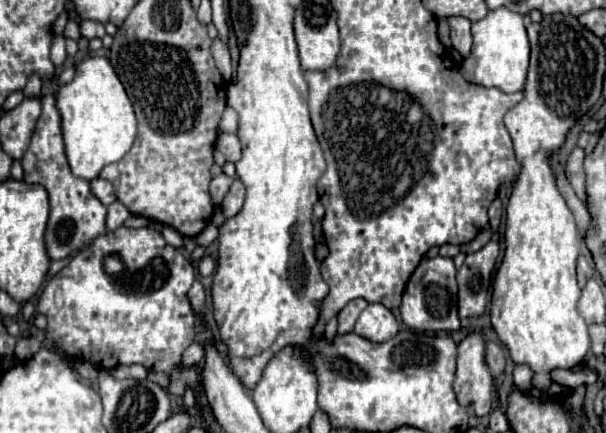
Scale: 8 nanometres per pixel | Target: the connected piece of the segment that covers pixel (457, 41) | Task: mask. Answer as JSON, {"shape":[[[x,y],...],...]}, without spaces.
{"shape":[[[449,17],[447,19],[449,25],[451,25],[451,43],[453,47],[463,55],[467,57],[469,51],[471,51],[471,21],[467,17]]]}

